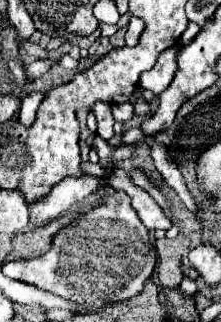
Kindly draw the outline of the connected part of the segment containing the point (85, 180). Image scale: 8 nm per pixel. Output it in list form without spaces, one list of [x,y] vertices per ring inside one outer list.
[[[81,175],[81,177],[65,177],[57,183],[45,197],[27,205],[29,223],[49,223],[69,211],[75,203],[83,201],[91,193],[97,191],[101,177]]]

